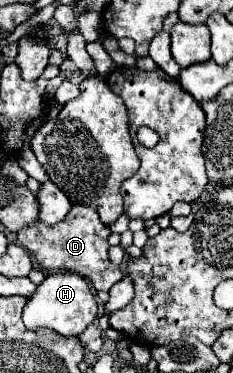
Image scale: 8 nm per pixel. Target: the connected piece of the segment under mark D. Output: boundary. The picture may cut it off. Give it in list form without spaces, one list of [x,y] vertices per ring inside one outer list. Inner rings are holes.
[[[73,205],[67,217],[57,225],[45,225],[41,221],[31,223],[31,227],[23,227],[23,231],[17,233],[19,243],[31,251],[35,261],[45,271],[71,271],[83,275],[97,291],[109,291],[115,281],[121,281],[121,269],[119,265],[113,265],[107,257],[107,237],[109,227],[101,223],[95,209],[85,205]]]

